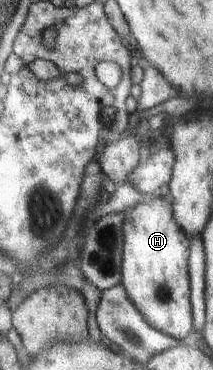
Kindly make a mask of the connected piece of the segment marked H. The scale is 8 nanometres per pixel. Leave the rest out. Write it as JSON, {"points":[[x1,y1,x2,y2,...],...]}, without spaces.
{"points":[[150,197,148,201,123,213,125,223,125,253,123,253,123,285,135,306,149,319,157,329,181,339,182,343,194,339,193,305,191,305,191,275,189,275,189,259,191,259,191,237,177,221,176,210,170,197]]}

